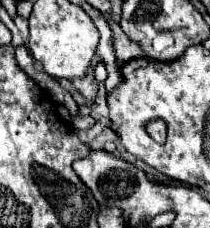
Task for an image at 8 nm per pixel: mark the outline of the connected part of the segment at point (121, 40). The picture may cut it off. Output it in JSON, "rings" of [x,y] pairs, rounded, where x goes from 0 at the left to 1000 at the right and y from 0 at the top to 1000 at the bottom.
{"rings":[[[510,88],[510,96],[519,96],[519,123],[529,123],[529,140],[538,140],[538,219],[548,219],[557,263],[605,272],[605,263],[633,263],[633,254],[681,246],[681,237],[662,237],[662,202],[643,202],[643,184],[624,184],[624,175],[586,149],[576,114],[567,114],[548,88]]]}

